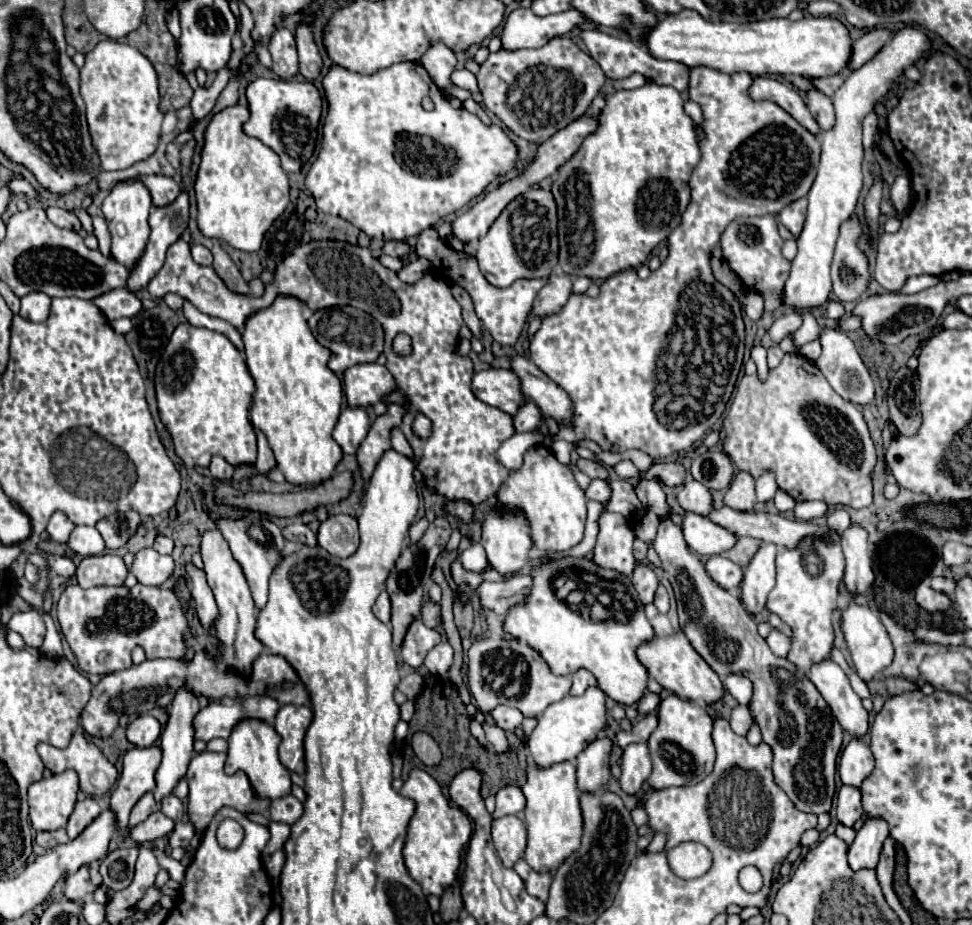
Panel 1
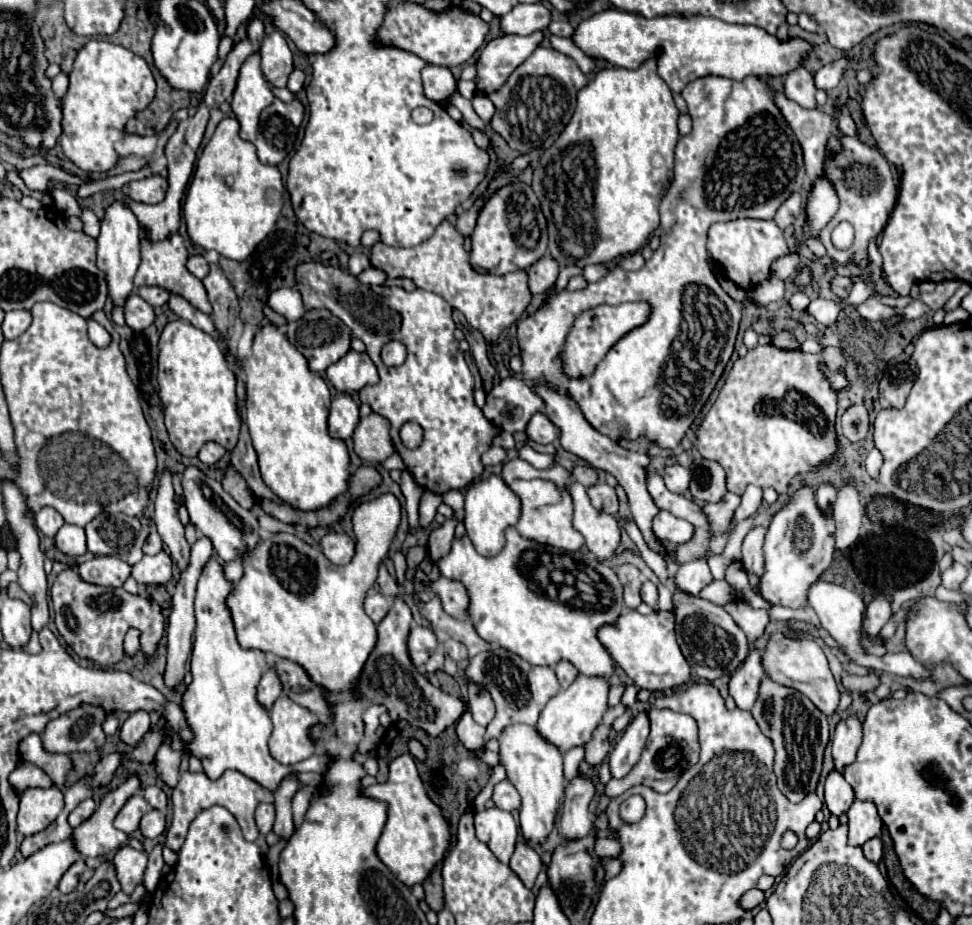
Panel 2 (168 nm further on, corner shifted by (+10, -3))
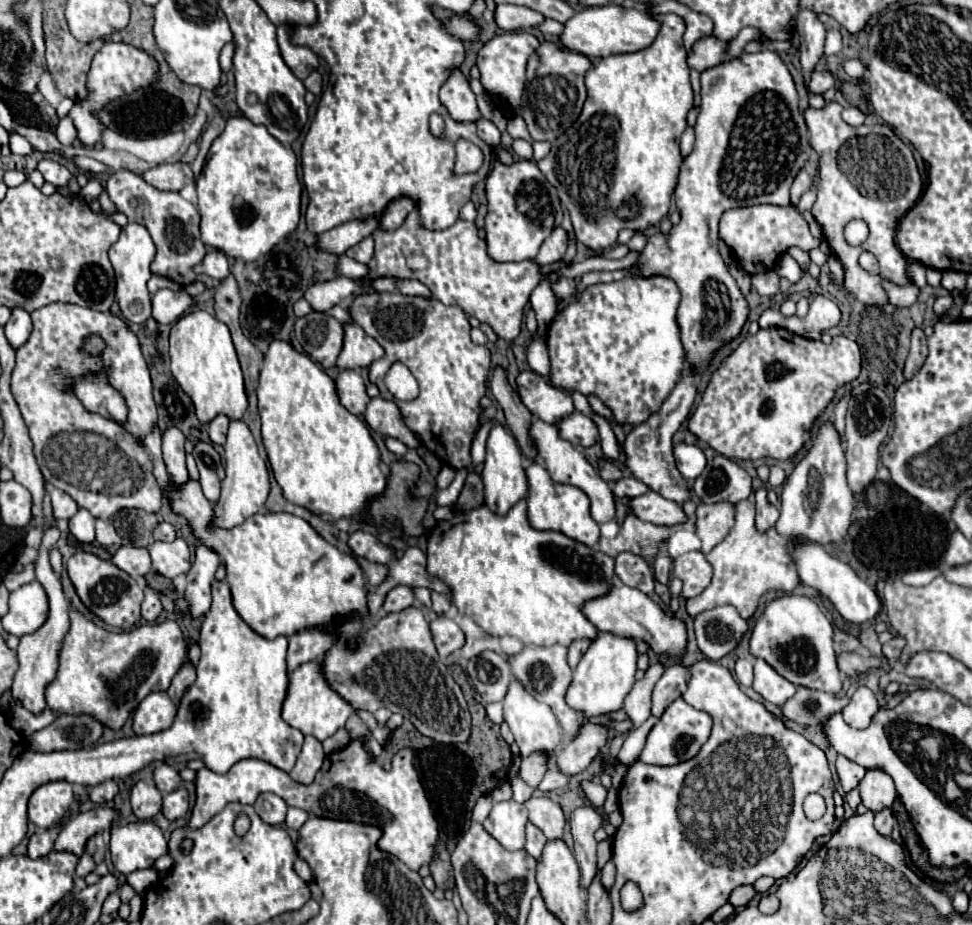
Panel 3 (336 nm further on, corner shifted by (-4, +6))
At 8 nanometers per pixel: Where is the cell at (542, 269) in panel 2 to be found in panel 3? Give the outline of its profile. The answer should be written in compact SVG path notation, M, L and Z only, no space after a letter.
M558 227L558 229L554 229L554 233L542 243L540 253L536 255L534 261L538 261L542 267L544 267L544 265L550 265L550 263L558 263L558 261L562 261L562 255L566 253L566 247L568 247L568 237L566 237L564 229Z

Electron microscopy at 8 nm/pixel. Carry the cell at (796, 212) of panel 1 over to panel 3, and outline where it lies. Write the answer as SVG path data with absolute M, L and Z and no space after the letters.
M802 169L802 173L798 173L798 177L794 179L794 185L792 185L792 205L794 205L794 207L798 205L800 197L810 189L810 185L812 185L812 179L810 179L810 175Z

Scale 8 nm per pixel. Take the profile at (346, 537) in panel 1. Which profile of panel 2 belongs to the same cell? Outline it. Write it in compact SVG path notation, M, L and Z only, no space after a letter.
M330 532L320 540L320 548L332 564L348 564L354 556L356 544L348 534Z

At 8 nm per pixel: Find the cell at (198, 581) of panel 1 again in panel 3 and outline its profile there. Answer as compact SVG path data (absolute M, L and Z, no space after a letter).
M168 429L162 437L162 453L164 463L170 473L170 483L174 487L184 487L188 481L188 469L186 469L186 455L184 455L184 435L180 429Z

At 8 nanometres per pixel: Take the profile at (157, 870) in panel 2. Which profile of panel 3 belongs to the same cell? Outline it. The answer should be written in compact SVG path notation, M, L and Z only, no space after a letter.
M140 869L130 873L130 877L126 877L126 881L138 891L138 893L146 893L156 881L158 881L158 873L156 869Z

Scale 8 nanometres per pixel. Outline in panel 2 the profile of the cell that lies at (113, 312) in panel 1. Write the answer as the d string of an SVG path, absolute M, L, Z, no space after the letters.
M132 294L126 300L124 314L126 314L126 324L132 330L146 330L148 326L154 324L154 318L156 318L154 308L148 302L144 302L138 294Z

